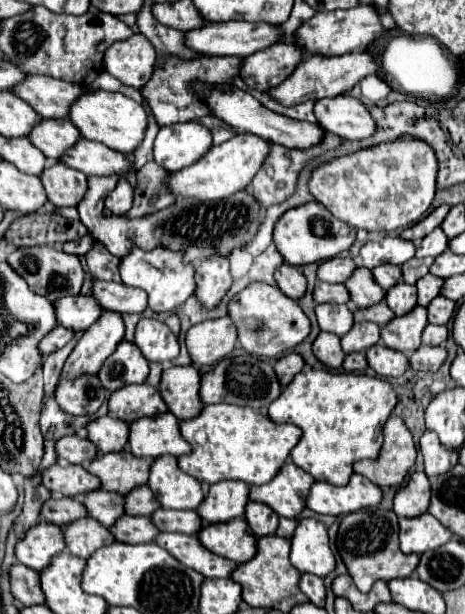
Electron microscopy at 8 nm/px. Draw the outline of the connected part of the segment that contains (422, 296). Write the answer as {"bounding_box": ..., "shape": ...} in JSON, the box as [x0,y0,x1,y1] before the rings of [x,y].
{"bounding_box":[416,273,444,307],"shape":[[[430,273],[426,277],[422,277],[422,279],[418,279],[418,283],[416,283],[416,287],[418,287],[418,305],[426,307],[440,293],[442,283],[444,283],[442,279],[438,279],[438,277],[430,275]]]}

